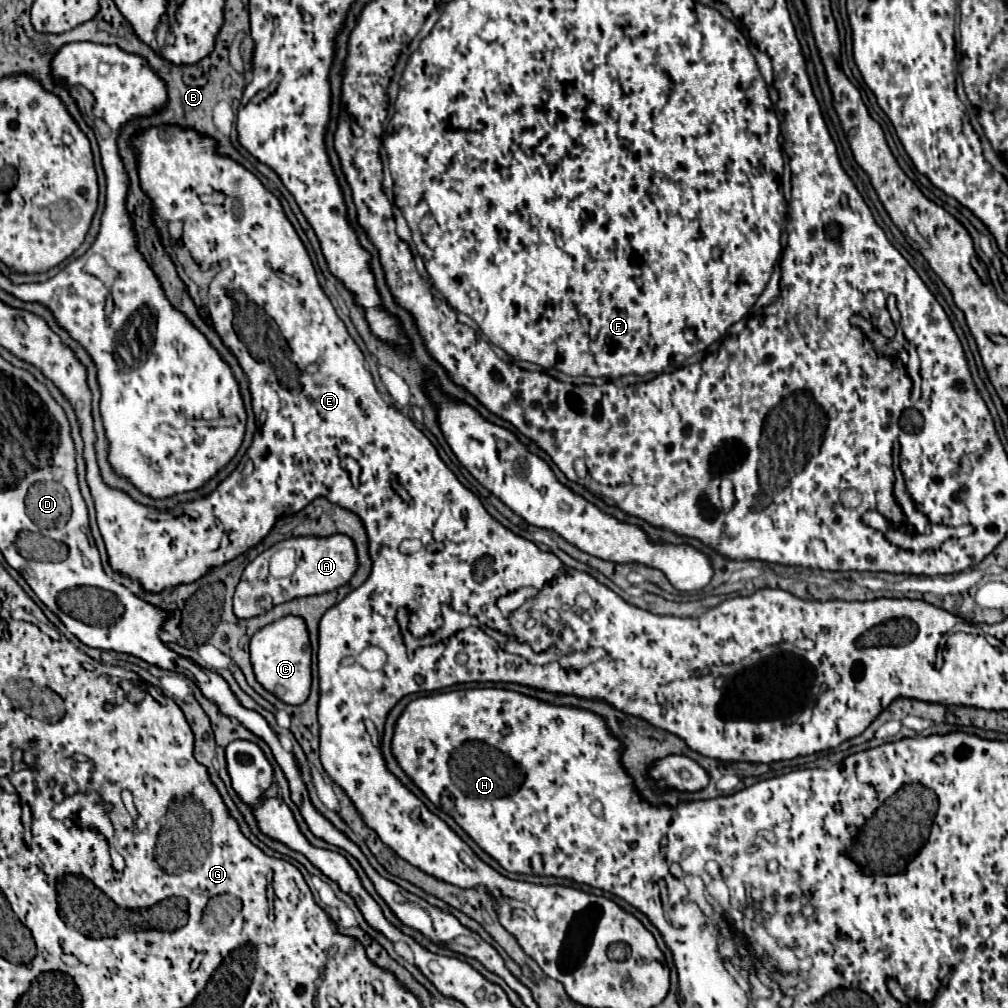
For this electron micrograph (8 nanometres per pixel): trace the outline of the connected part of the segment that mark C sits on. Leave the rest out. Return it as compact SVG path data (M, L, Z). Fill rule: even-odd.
M288 615L282 617L260 631L250 639L250 663L258 683L276 695L282 703L302 705L310 695L312 671L310 671L310 641L304 619Z

